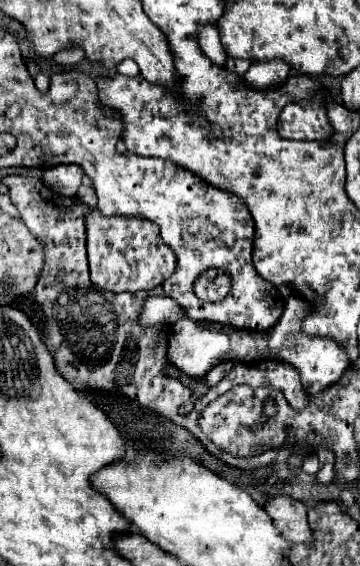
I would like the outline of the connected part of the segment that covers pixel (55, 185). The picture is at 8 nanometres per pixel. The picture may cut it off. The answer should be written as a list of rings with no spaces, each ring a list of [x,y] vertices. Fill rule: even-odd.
[[[58,164],[42,170],[42,182],[60,196],[76,196],[82,176],[84,172],[76,164]]]

